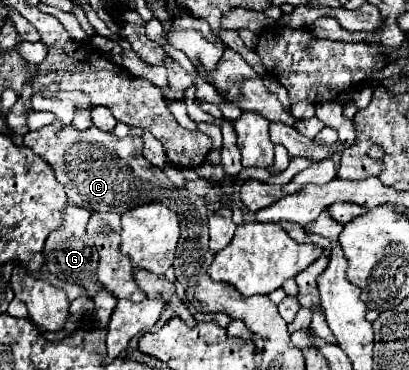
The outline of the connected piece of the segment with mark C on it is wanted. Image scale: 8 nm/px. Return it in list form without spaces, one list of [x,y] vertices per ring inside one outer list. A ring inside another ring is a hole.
[[[57,119],[49,127],[29,131],[25,135],[25,145],[53,167],[55,177],[65,187],[71,205],[89,211],[113,211],[123,215],[139,205],[155,201],[165,203],[165,189],[159,187],[159,177],[163,177],[163,171],[149,165],[143,157],[143,141],[139,137],[127,135],[125,139],[119,139],[113,133],[99,131],[97,127],[77,131],[73,125],[63,127]]]

